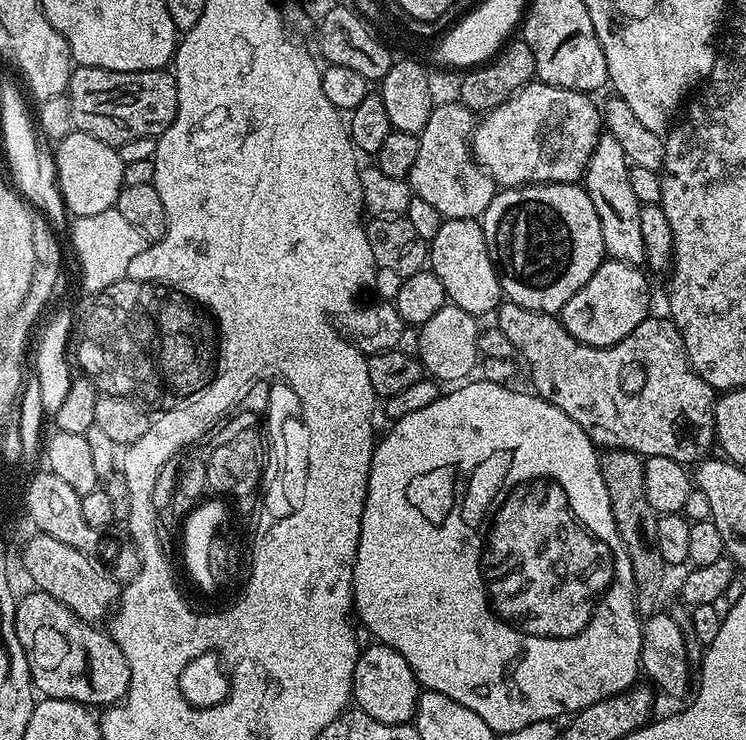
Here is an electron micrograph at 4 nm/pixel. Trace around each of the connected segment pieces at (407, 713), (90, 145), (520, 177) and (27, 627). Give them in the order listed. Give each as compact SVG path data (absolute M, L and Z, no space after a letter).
M372 642L361 651L354 666L352 679L352 700L361 712L370 714L383 724L406 724L415 717L416 703L420 701L420 683L411 666L390 646Z
M73 130L66 138L59 140L55 145L54 153L57 168L57 182L60 184L65 206L73 217L102 214L102 210L115 208L120 189L124 187L125 164L122 162L119 151L113 145L102 142L85 132Z
M533 82L511 96L502 106L487 113L472 130L472 154L477 164L501 189L523 188L525 184L575 184L588 170L594 146L602 135L602 112L593 97L558 86Z
M31 591L16 605L16 633L28 659L33 689L49 700L73 700L85 706L121 703L130 686L130 666L111 635L78 618L58 598Z

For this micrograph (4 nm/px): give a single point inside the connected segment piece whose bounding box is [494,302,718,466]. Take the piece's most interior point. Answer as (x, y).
(641, 394)

